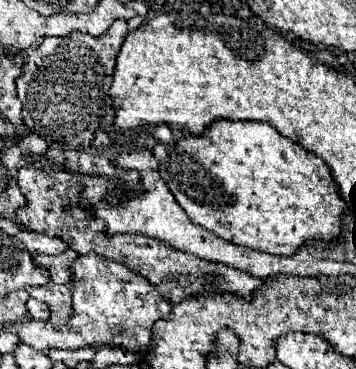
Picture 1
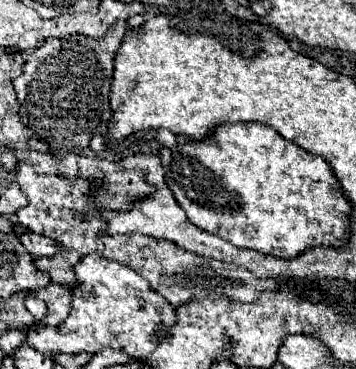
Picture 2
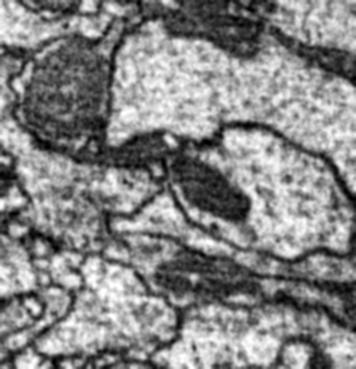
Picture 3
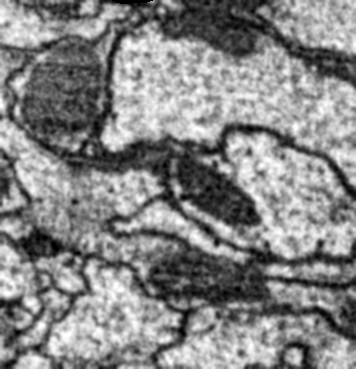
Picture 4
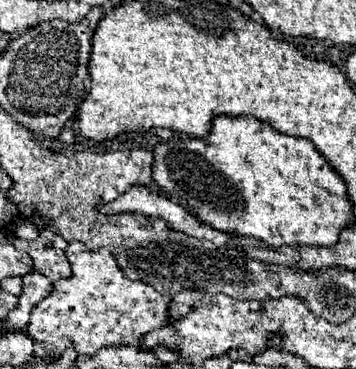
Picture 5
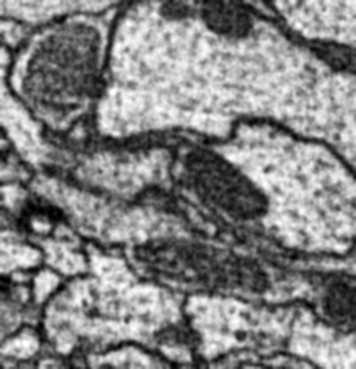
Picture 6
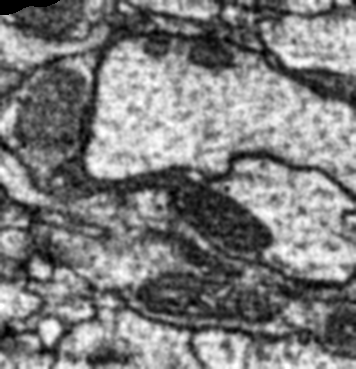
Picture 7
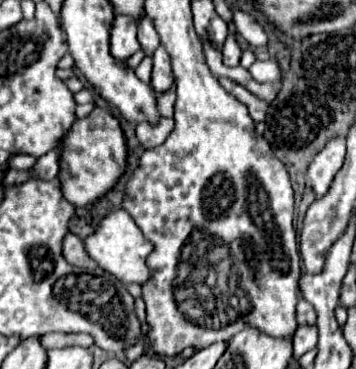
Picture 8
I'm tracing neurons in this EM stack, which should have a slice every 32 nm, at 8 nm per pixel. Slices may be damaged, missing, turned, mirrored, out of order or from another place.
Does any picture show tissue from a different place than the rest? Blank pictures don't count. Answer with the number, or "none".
8

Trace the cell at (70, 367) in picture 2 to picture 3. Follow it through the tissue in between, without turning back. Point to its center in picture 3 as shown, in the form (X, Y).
(71, 366)

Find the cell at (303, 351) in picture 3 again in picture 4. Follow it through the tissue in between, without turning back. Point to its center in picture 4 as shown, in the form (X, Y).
(294, 358)

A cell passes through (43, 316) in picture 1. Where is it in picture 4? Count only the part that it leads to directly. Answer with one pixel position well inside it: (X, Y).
(32, 303)

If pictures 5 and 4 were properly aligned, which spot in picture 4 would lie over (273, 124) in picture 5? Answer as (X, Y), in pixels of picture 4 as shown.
(290, 141)

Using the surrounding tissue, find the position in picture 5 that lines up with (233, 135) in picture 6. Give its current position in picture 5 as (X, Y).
(216, 135)

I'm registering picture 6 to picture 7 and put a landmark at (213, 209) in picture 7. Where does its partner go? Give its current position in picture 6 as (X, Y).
(217, 176)

